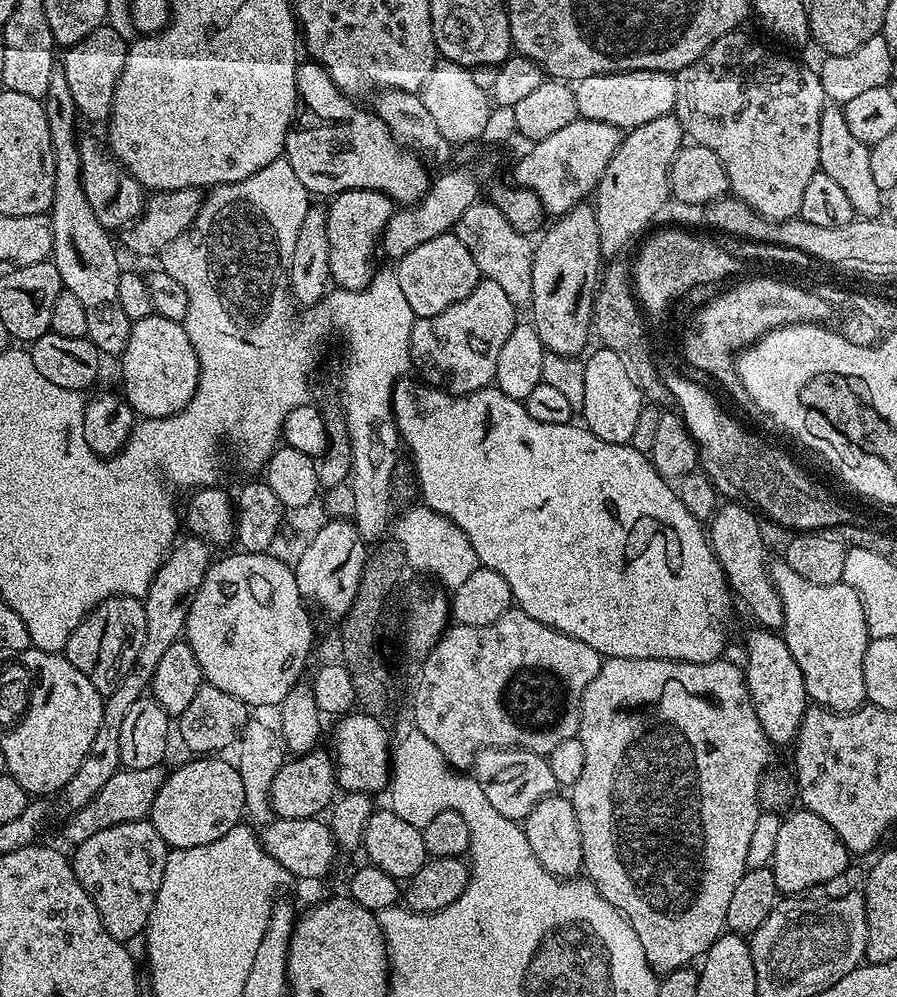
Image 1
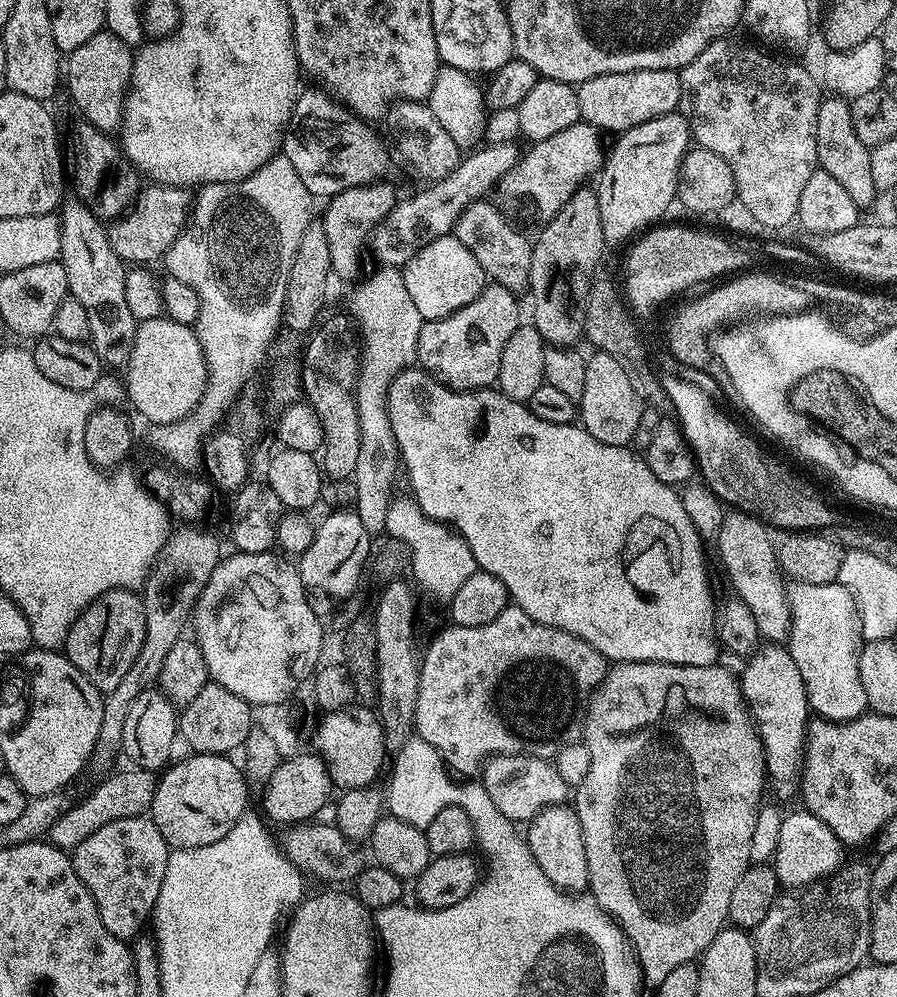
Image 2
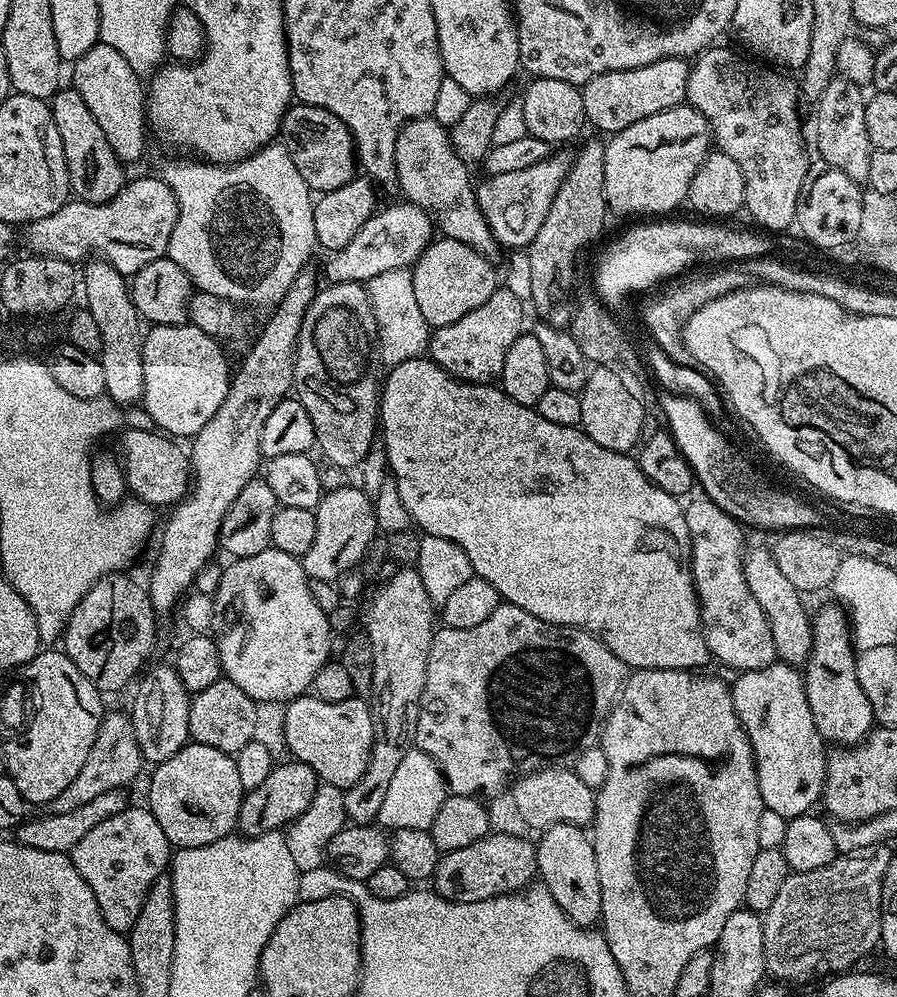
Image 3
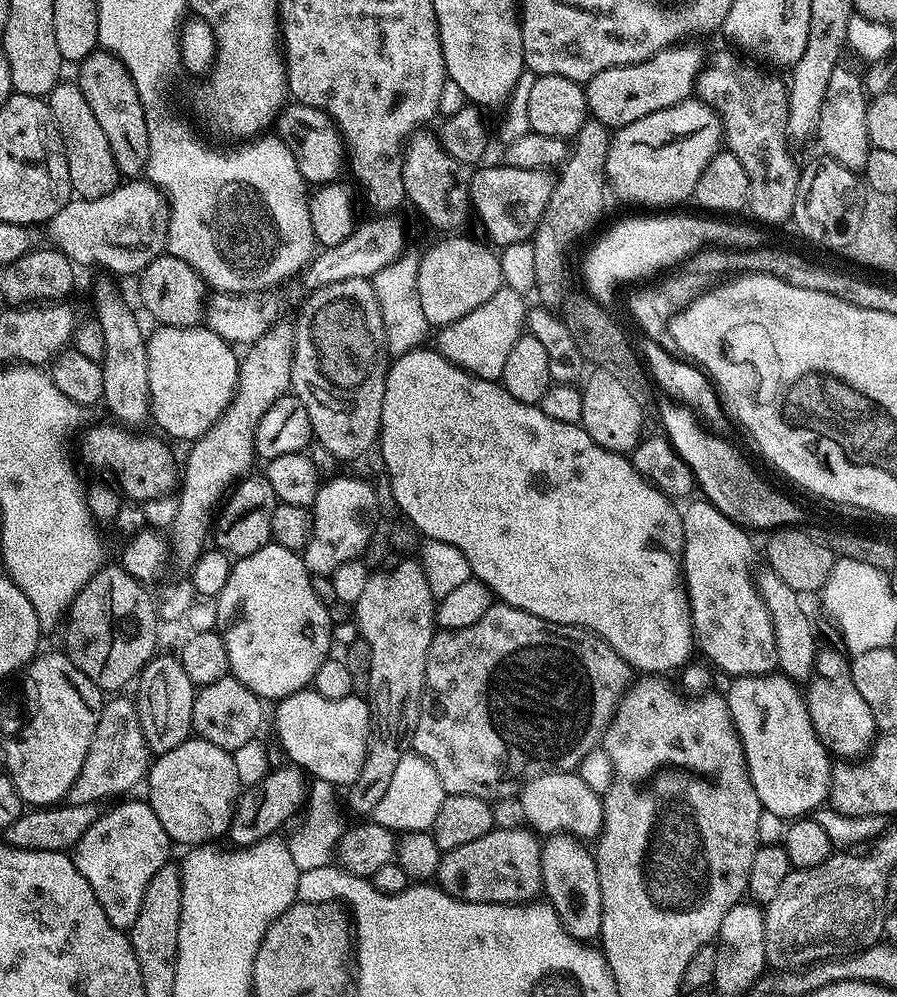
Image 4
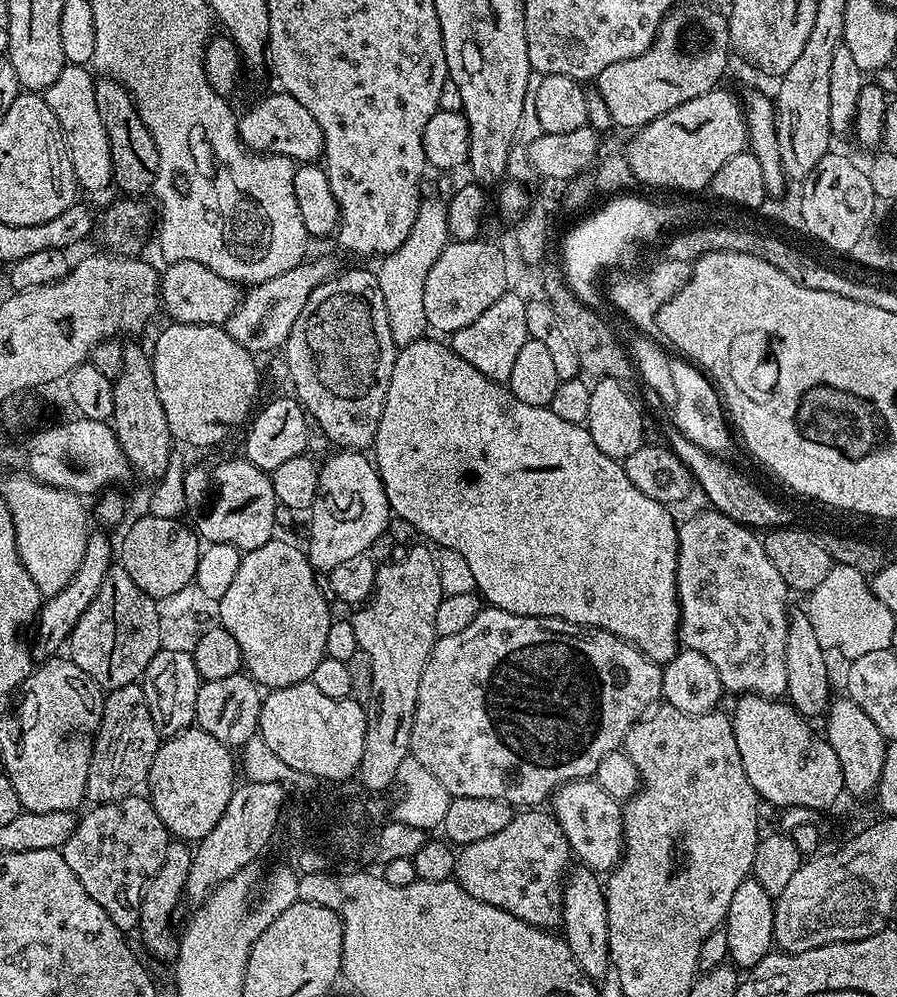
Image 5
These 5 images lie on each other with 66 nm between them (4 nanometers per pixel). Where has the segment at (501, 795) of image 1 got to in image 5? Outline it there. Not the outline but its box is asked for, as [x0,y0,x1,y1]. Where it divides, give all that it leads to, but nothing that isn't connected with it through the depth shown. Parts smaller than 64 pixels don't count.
[550,779,624,874]

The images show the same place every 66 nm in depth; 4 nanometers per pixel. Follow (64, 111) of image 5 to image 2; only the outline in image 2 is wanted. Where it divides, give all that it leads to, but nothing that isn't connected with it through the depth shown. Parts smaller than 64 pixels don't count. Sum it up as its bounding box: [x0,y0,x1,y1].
[70,120,141,222]

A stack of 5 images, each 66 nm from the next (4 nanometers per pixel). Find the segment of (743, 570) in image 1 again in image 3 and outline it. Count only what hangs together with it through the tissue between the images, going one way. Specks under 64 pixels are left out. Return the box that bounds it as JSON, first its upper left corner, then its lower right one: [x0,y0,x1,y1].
[744,547,812,666]

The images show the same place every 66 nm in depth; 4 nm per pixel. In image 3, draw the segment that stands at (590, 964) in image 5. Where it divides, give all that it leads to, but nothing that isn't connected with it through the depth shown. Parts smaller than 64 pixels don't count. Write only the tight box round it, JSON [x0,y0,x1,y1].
[536,824,600,928]

